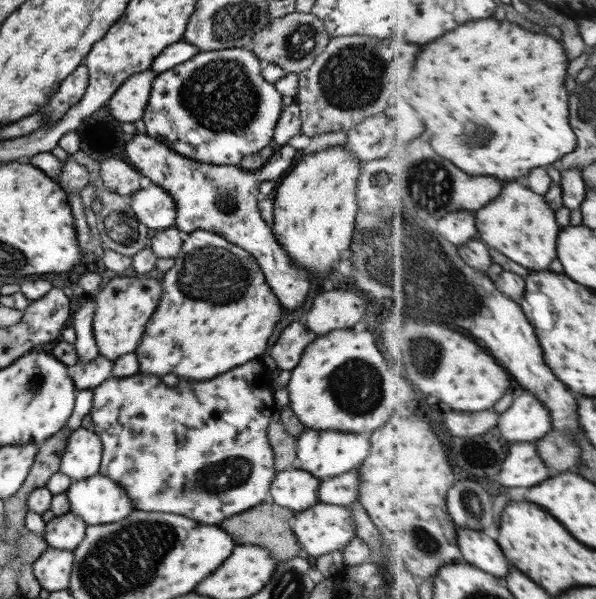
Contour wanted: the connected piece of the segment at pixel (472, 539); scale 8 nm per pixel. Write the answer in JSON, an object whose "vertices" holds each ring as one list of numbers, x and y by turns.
{"vertices":[[472,528,458,529,464,560,498,577,506,577,512,569,510,559,496,539]]}

